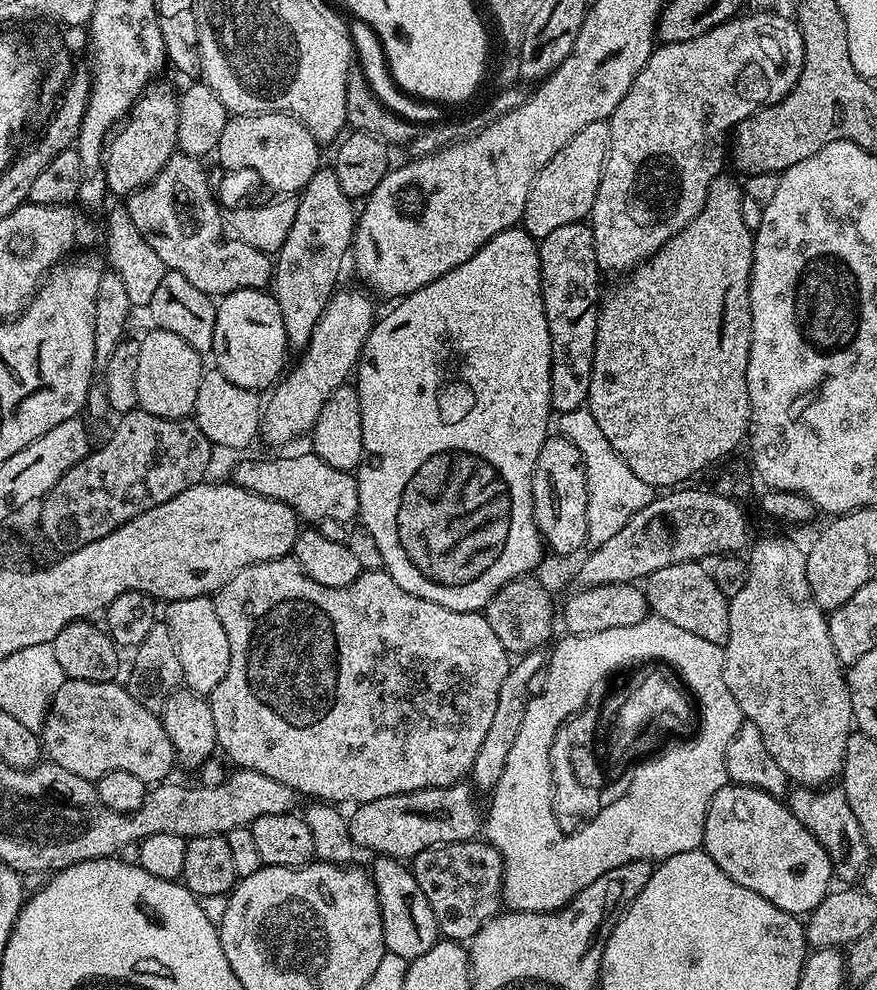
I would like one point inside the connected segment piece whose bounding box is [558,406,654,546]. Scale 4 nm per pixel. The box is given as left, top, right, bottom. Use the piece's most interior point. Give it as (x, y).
(615, 493)

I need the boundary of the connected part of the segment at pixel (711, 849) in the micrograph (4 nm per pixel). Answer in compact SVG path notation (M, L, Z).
M728 783L711 799L703 826L703 851L734 882L761 894L783 912L805 915L820 904L830 890L834 873L829 855L820 842L798 821L796 815L779 797L766 794L756 787Z

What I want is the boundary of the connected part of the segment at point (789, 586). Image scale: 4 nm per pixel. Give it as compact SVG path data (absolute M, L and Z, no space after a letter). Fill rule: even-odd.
M758 540L751 545L750 551L746 556L747 575L744 577L742 590L738 591L738 594L734 594L728 602L728 641L722 645L726 686L730 690L730 694L734 694L745 721L758 726L758 730L762 730L762 742L766 742L766 750L770 750L770 754L774 757L774 762L778 762L778 766L782 766L782 770L787 774L789 781L793 785L805 788L828 786L835 781L832 780L835 776L837 779L843 773L846 742L854 731L852 699L848 689L846 668L845 665L840 663L838 654L834 654L834 642L830 642L830 634L828 633L827 615L816 605L814 598L810 594L810 586L806 582L805 549L803 547L799 548L792 540Z

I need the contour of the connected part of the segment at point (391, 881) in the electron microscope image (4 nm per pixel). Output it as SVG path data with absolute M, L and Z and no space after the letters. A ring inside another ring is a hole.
M377 855L373 860L376 861L370 867L370 875L376 884L376 894L380 897L384 947L409 962L417 960L426 954L426 950L430 950L430 946L436 944L440 936L434 910L430 910L430 902L426 894L422 894L422 886L418 886L407 863L382 855Z

